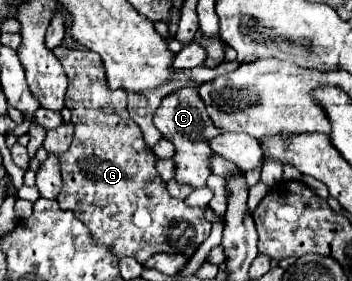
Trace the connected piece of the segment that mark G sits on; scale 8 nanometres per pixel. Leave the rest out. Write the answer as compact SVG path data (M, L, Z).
M58 45L54 55L60 59L66 75L66 107L72 111L72 121L76 125L74 141L66 153L60 155L64 187L56 197L62 209L70 209L92 233L98 245L110 247L116 257L134 257L144 263L158 251L182 253L192 257L196 247L210 235L210 223L202 217L202 209L188 207L184 201L174 199L166 191L166 183L154 169L154 155L146 149L140 127L126 115L126 91L108 89L104 65L98 53L88 49L66 49Z

